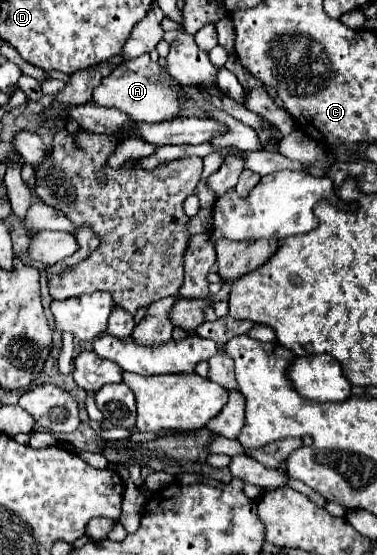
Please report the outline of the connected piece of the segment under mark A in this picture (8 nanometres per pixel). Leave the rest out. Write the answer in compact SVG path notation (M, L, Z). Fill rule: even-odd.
M140 55L138 59L130 59L130 63L114 67L114 71L94 89L92 101L102 107L114 107L136 123L160 123L174 119L184 103L184 95L176 89L176 85L178 83L166 75L158 61L152 61L150 55Z

